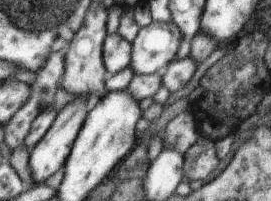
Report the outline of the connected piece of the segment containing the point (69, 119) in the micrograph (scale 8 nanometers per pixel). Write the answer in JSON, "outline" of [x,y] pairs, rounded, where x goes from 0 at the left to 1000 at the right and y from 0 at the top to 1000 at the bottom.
{"outline":[[[277,483],[269,502],[247,512],[247,522],[214,557],[181,652],[173,652],[151,687],[151,701],[111,746],[107,831],[114,831],[114,881],[122,881],[129,910],[151,915],[221,841],[236,841],[251,771],[262,761],[266,731],[295,672],[306,607],[343,512],[347,498],[339,498],[339,483],[321,483],[321,493],[314,493],[314,483]]]}

